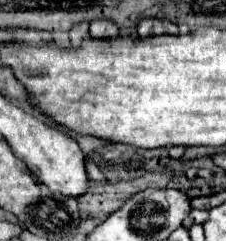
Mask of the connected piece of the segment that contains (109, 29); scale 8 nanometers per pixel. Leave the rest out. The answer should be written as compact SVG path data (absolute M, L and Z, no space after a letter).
M94 19L90 23L90 35L96 39L106 39L106 37L116 37L118 35L118 25L110 19Z

